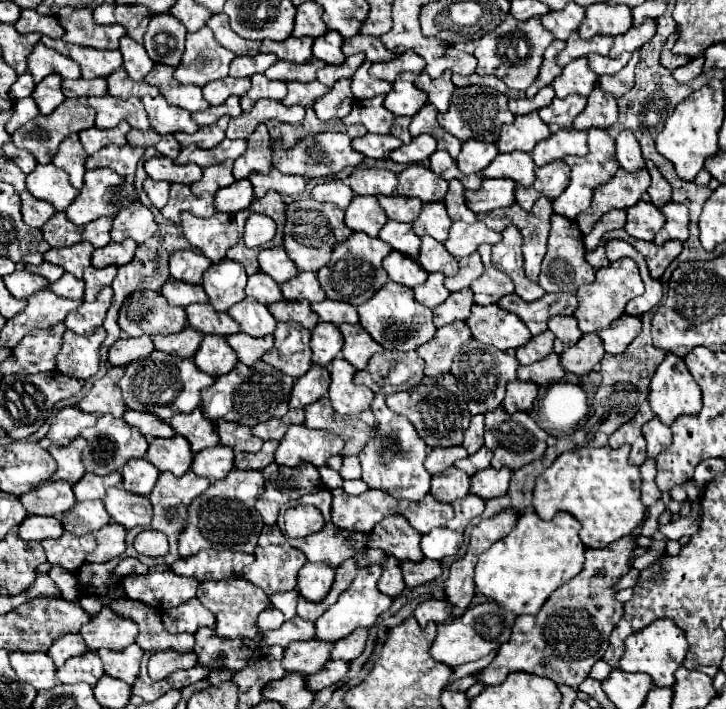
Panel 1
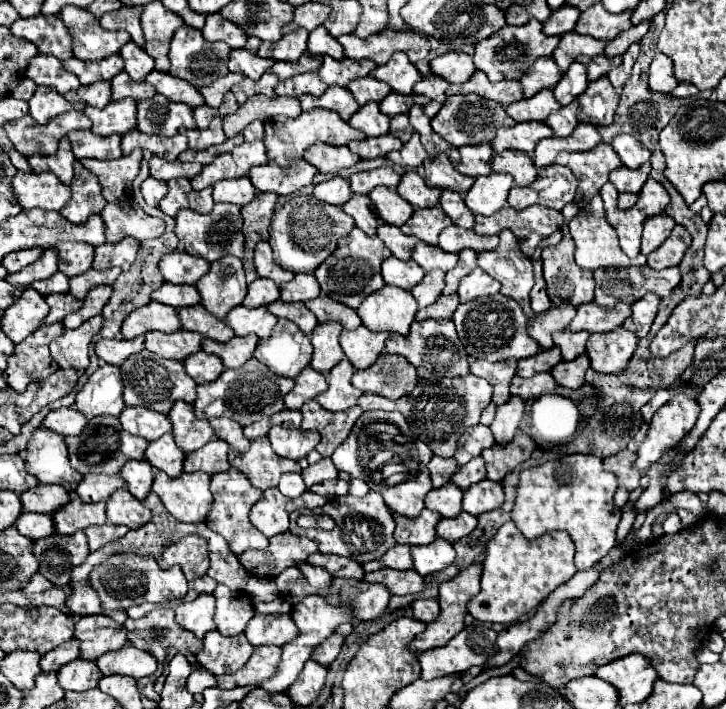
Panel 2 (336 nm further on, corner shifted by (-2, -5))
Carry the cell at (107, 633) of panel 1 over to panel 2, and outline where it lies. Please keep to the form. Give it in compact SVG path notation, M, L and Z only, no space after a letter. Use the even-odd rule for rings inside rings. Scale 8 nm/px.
M83 616L75 624L75 638L81 640L81 658L97 660L105 652L119 650L127 644L127 632L109 616Z

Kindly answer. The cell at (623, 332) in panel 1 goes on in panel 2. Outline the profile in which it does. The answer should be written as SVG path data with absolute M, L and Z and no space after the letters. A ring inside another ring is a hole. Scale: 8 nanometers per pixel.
M617 328L615 332L605 334L591 334L587 342L591 368L601 374L617 374L629 364L635 346L637 336L625 328Z

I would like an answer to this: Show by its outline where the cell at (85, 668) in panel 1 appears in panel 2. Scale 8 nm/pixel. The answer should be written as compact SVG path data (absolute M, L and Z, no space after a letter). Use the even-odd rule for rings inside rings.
M83 658L71 660L71 664L59 668L57 676L63 690L89 690L99 684L99 678L103 678L97 664Z

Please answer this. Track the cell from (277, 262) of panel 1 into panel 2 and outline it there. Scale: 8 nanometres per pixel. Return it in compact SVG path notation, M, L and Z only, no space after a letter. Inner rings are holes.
M259 242L255 248L255 270L261 278L269 278L275 284L283 284L293 280L293 274L287 272L285 268L279 268L279 264L275 264L269 242Z

